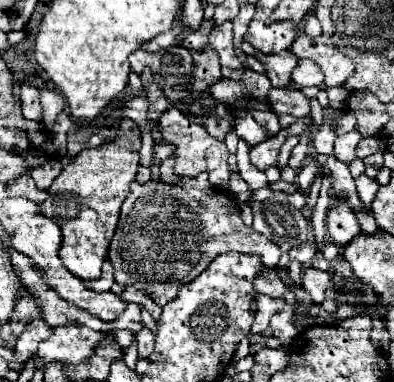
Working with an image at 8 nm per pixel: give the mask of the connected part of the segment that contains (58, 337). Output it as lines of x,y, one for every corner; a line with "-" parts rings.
68,324
54,328
54,334
38,346
38,352
46,360
62,360
68,364
80,364
88,360
96,346
106,338
106,332
96,332
88,326

